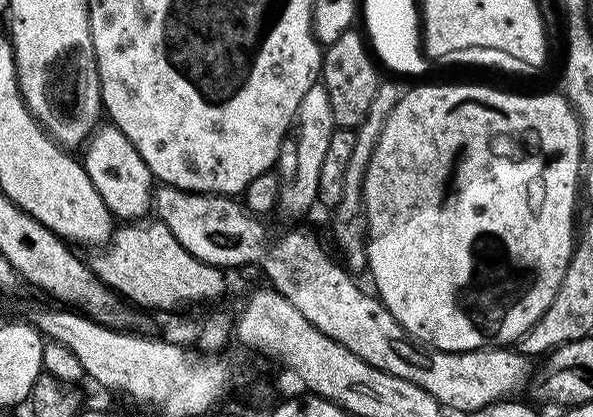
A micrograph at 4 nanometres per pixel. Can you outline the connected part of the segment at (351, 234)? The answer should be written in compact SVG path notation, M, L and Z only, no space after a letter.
M388 81L381 82L380 87L374 93L374 101L370 101L370 113L366 113L366 121L362 121L360 127L355 128L354 150L350 156L348 168L346 168L346 181L342 185L342 201L331 212L332 235L344 254L343 262L347 270L352 273L368 270L368 245L366 242L366 220L364 217L364 178L366 169L370 165L370 157L374 153L374 145L382 133L385 121L394 105L399 101L402 91Z

